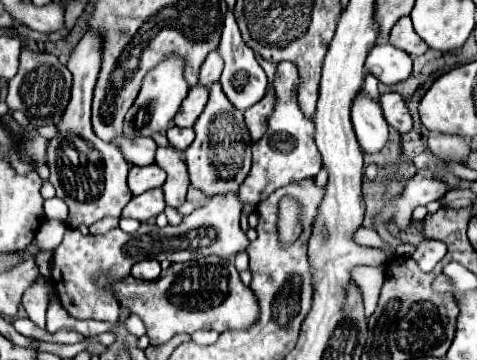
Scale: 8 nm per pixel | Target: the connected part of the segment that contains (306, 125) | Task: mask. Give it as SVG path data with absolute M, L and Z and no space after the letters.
M278 62L276 76L272 82L272 90L276 96L274 112L268 118L266 134L256 144L252 144L254 154L252 170L246 176L242 190L238 192L242 202L250 202L256 206L282 186L300 182L304 178L316 178L316 174L322 168L322 160L318 158L318 150L314 146L314 122L300 110L296 100L296 88L298 88L296 66L292 62Z

